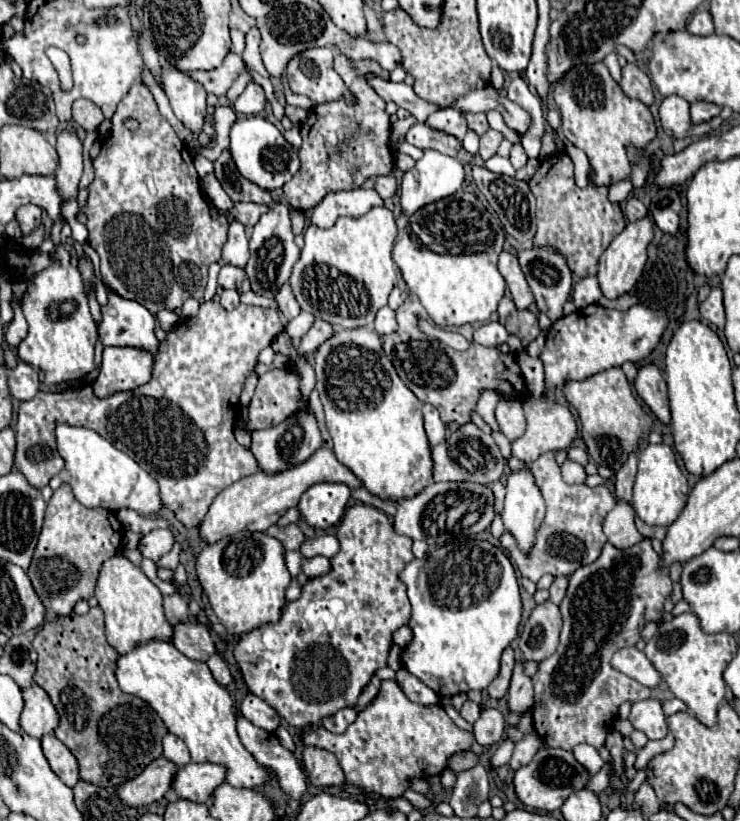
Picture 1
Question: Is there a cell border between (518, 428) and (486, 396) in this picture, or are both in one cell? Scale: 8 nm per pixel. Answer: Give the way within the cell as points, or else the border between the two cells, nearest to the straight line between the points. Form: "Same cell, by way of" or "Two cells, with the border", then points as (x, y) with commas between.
Two cells, with the border (499, 431), (499, 424), (497, 422), (497, 419), (495, 418), (495, 410), (497, 408), (497, 404), (499, 404), (499, 400), (501, 400), (502, 397)

